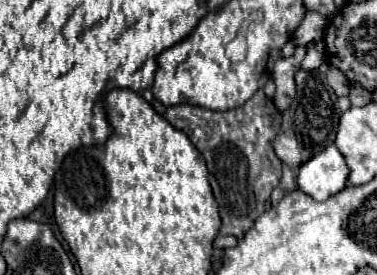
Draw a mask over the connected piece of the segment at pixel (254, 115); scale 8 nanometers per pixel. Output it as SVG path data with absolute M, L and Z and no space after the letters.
M257 91L245 105L225 113L183 103L169 107L165 119L191 137L207 163L209 183L221 213L221 235L241 237L247 233L255 219L265 211L265 201L273 187L281 181L281 161L271 147L271 141L279 131L281 113L273 101L263 91Z

